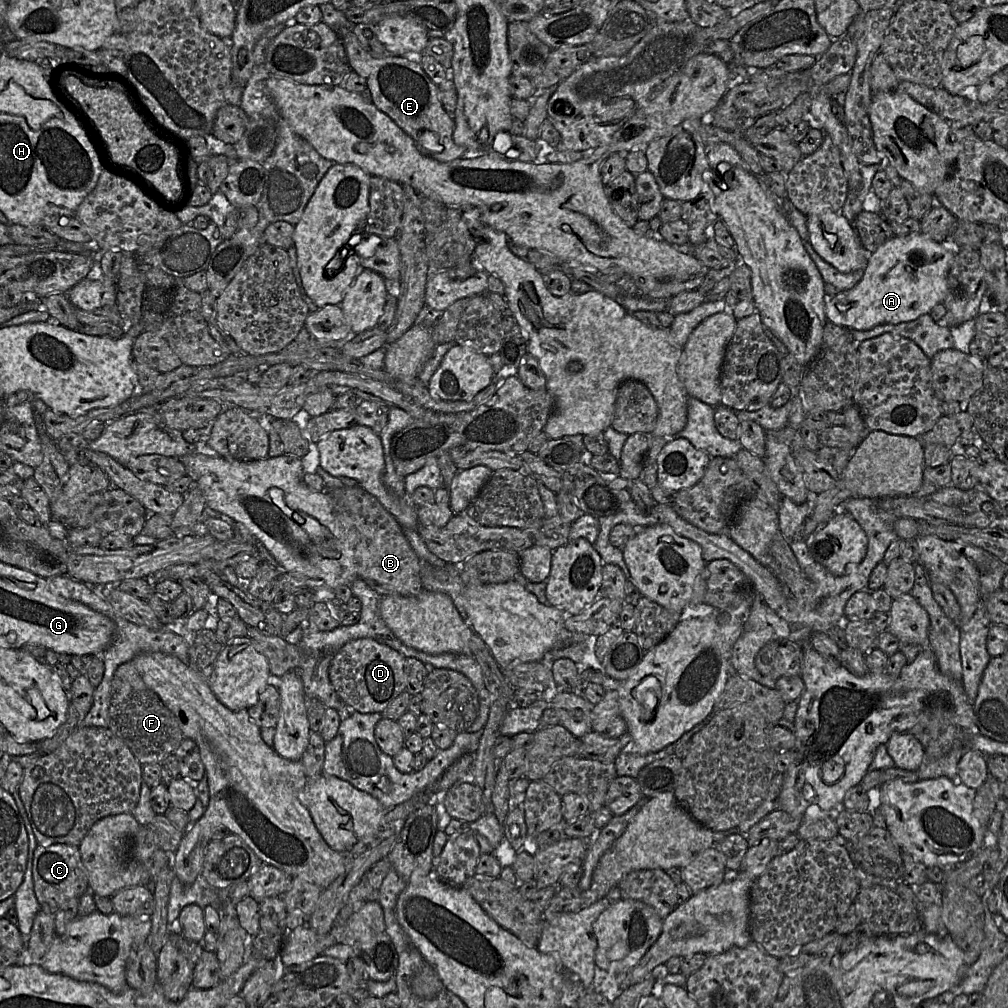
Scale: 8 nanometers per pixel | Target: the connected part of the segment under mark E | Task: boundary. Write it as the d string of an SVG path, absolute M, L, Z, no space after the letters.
M352 32L341 33L340 37L351 69L366 80L374 106L409 135L422 154L438 162L450 162L465 155L466 148L453 140L454 119L443 108L438 87L426 75L420 63L392 54L374 58Z

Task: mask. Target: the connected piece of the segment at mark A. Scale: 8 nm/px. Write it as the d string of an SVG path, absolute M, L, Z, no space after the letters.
M922 232L894 236L869 255L862 279L852 289L838 292L826 304L826 318L849 330L915 320L944 301L954 257L942 243Z

